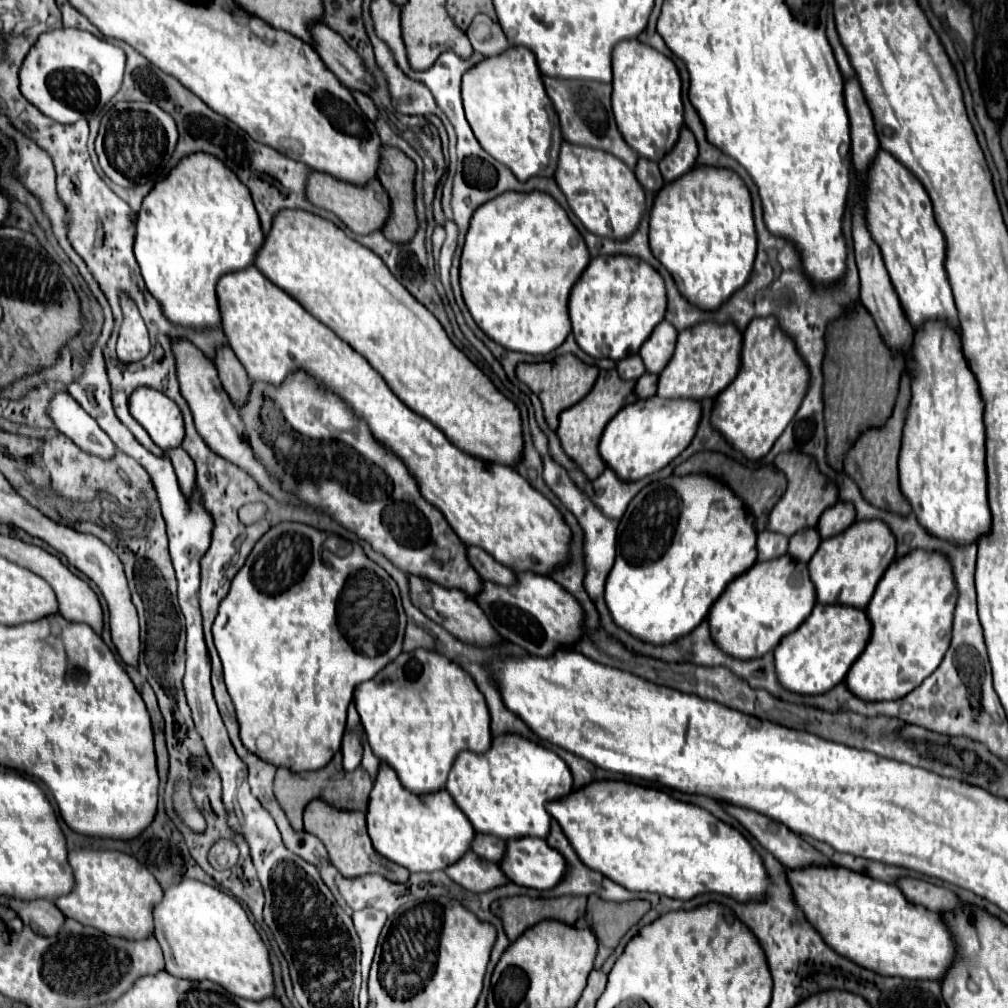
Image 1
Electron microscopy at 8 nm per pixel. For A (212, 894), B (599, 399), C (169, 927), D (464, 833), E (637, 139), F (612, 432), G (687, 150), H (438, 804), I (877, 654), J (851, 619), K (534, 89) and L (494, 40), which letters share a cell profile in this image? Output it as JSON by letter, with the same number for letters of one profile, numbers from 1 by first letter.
{"A":1,"B":2,"C":1,"D":3,"E":4,"F":5,"G":6,"H":3,"I":7,"J":8,"K":9,"L":10}

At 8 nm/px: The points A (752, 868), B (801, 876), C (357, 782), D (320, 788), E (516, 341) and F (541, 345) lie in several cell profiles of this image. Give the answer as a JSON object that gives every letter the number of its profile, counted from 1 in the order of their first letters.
{"A":1,"B":2,"C":3,"D":3,"E":4,"F":4}

